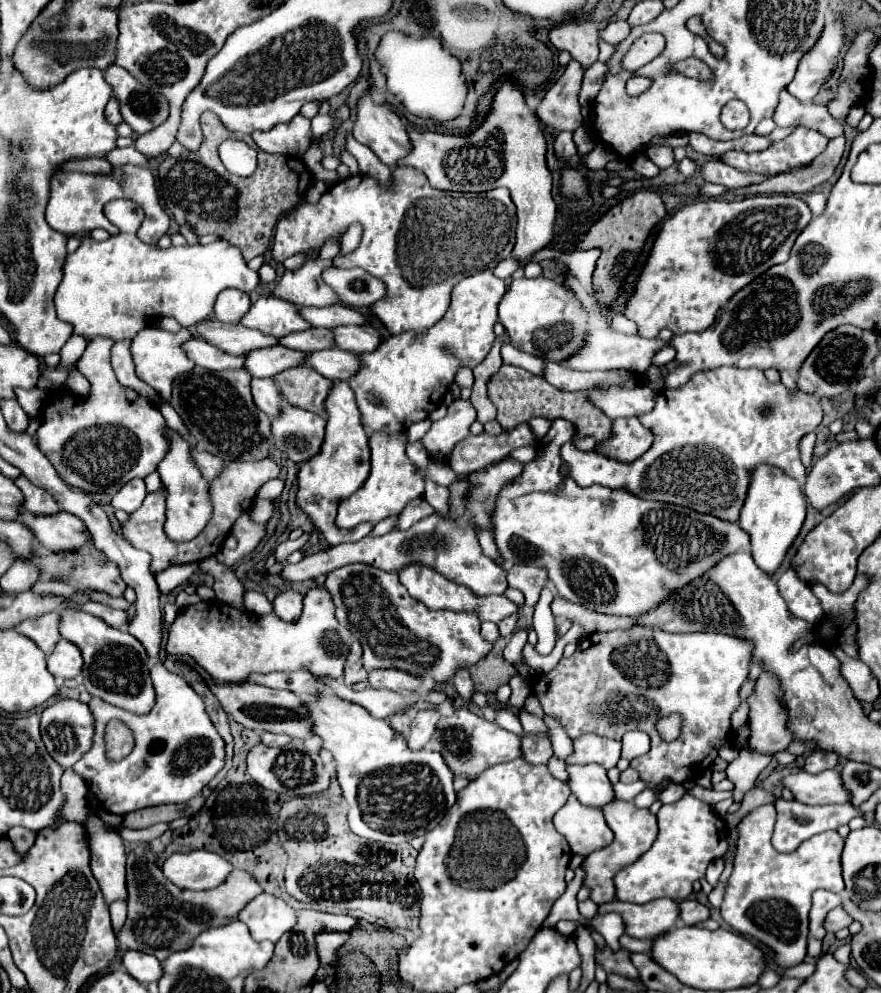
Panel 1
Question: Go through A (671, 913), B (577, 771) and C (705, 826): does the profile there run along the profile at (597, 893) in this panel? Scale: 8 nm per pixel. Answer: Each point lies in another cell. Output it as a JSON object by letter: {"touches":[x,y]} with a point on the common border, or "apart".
{"A":{"touches":[606,902]},"B":{"touches":[608,802]},"C":{"touches":[636,859]}}

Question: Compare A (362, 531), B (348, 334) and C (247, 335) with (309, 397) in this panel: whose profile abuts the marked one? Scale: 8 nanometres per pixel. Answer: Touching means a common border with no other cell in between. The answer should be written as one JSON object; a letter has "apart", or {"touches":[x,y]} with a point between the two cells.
{"A":{"touches":[326,399]},"B":"apart","C":"apart"}

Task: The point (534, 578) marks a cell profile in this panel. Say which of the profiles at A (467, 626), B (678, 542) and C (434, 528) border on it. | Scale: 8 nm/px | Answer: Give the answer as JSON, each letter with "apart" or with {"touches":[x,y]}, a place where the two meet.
{"A":"apart","B":{"touches":[534,566]},"C":{"touches":[506,578]}}

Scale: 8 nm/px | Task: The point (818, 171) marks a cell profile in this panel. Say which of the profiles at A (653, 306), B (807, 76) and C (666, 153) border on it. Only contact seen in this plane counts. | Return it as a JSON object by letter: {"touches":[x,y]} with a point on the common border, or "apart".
{"A":{"touches":[784,193]},"B":"apart","C":"apart"}

